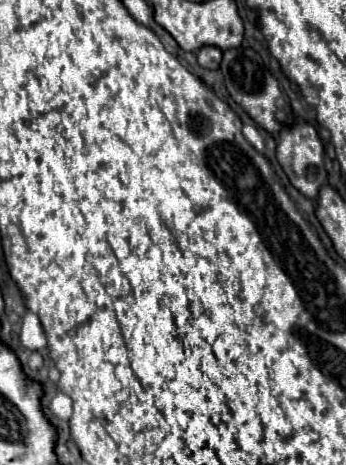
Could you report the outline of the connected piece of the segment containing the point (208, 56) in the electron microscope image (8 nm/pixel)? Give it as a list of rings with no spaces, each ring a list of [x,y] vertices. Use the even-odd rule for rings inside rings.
[[[204,46],[204,48],[196,54],[196,58],[198,58],[198,64],[200,64],[202,68],[206,68],[206,70],[216,70],[216,68],[220,66],[220,62],[222,62],[222,50],[220,50],[220,48],[214,48],[214,46]]]

